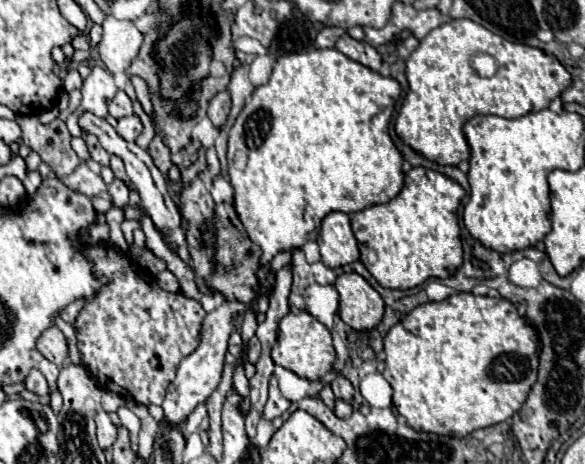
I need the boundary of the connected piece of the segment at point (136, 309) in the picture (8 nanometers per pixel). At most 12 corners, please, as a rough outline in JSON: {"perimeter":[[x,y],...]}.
{"perimeter":[[108,244],[74,322],[100,388],[160,406],[196,350],[200,302]]}

